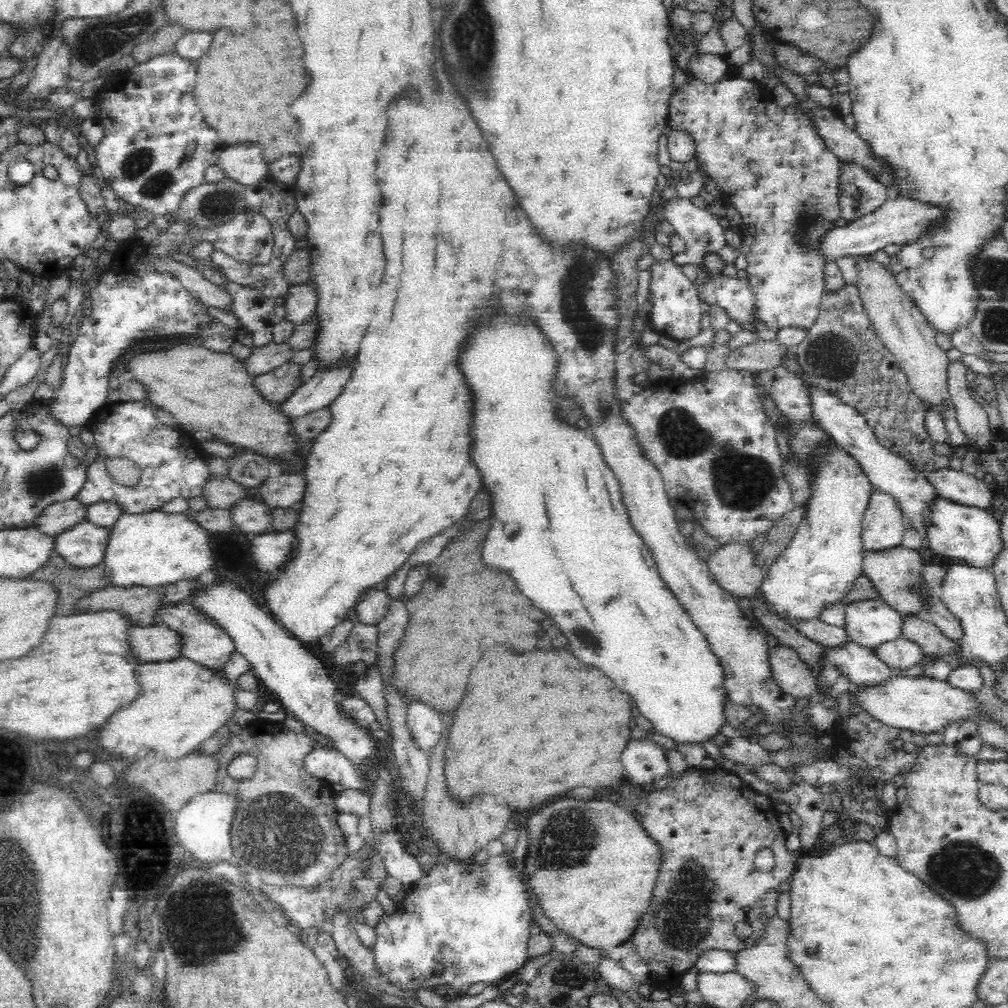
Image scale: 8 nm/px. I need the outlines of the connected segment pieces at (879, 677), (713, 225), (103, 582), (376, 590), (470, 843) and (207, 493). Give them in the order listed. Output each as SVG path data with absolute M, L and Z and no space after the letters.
M854 641L843 647L826 649L825 662L835 665L840 674L849 679L852 687L873 687L883 685L891 679L891 668L876 656L873 649L867 649Z
M674 197L670 199L664 207L665 218L672 225L675 233L686 243L686 256L673 255L672 260L679 268L686 264L695 266L705 265L705 255L707 253L717 253L727 244L725 229L720 226L718 219L704 208L697 207L690 202L690 199Z
M56 552L51 554L51 559L42 568L30 574L30 578L49 580L60 592L55 616L80 612L79 602L110 585L103 565L76 568Z
M383 585L370 586L364 591L353 614L359 622L377 625L386 616L393 600L386 594Z
M444 730L442 738L427 753L429 768L423 798L423 826L441 857L473 859L476 850L487 848L491 840L500 838L500 834L505 832L510 808L506 804L498 804L496 796L474 796L472 800L459 800L451 794L447 789L444 761L448 732L450 730Z
M213 476L210 482L206 484L202 496L208 507L228 510L242 499L246 499L248 496L247 489L230 477L216 478Z

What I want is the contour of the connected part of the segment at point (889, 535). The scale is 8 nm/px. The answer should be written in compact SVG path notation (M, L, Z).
M874 489L861 526L862 551L878 552L901 546L908 529L892 496Z

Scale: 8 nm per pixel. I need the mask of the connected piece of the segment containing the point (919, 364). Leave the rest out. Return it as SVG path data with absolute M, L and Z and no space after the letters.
M858 257L860 269L854 282L859 288L861 303L868 313L872 328L883 341L885 347L896 357L902 372L906 373L915 395L929 402L934 410L941 413L942 405L950 401L946 384L946 351L936 343L935 329L926 320L920 308L896 282L891 270L885 269L876 260Z

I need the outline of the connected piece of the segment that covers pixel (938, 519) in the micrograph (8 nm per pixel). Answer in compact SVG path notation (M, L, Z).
M945 500L934 502L931 510L930 528L924 535L932 554L944 558L957 559L960 564L974 568L992 567L994 559L1004 550L1002 534L997 513L989 513L980 508L964 507Z

